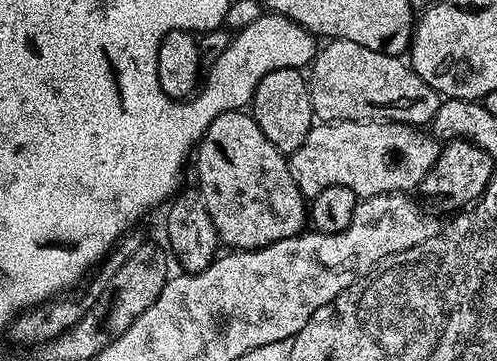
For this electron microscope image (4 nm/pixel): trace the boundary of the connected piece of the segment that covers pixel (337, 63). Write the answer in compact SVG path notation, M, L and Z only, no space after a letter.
M353 40L328 41L311 62L309 72L311 109L320 123L366 122L376 117L375 106L383 106L384 115L419 128L432 121L441 103L441 95L402 57L361 48Z

